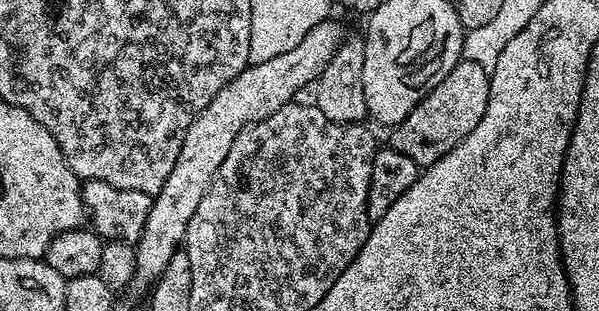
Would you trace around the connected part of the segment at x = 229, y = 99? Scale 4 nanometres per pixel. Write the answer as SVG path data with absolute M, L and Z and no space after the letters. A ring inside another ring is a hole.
M335 17L324 19L290 53L282 53L270 61L252 63L234 81L230 81L202 109L202 113L190 125L186 137L182 141L182 149L178 149L178 161L174 161L174 169L170 169L170 177L166 177L166 185L155 195L152 208L146 217L146 225L140 238L134 244L136 268L133 269L132 280L127 290L140 295L149 290L156 278L166 269L166 261L181 250L184 234L190 225L190 217L194 217L194 209L198 209L198 201L206 197L210 185L214 181L214 173L218 173L218 165L230 153L230 145L234 145L234 137L242 133L253 123L270 117L279 107L293 102L304 86L315 84L322 69L330 65L330 57L340 48L346 38L346 30Z

